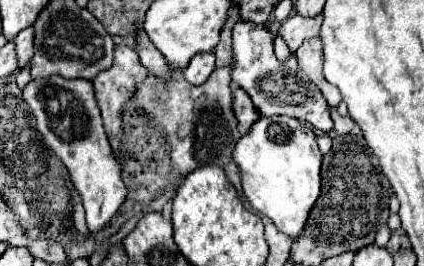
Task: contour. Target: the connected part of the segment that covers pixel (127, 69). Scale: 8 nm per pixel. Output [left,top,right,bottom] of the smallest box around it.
[92,44,148,150]

